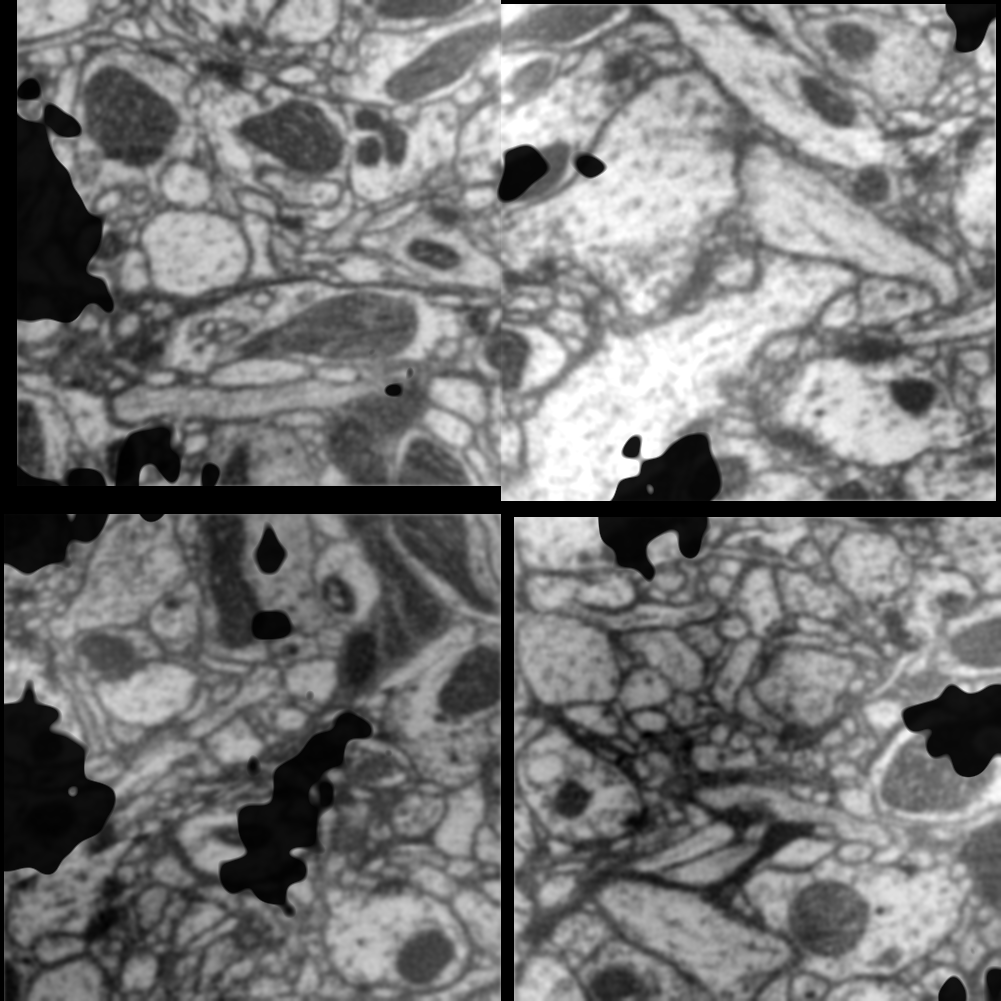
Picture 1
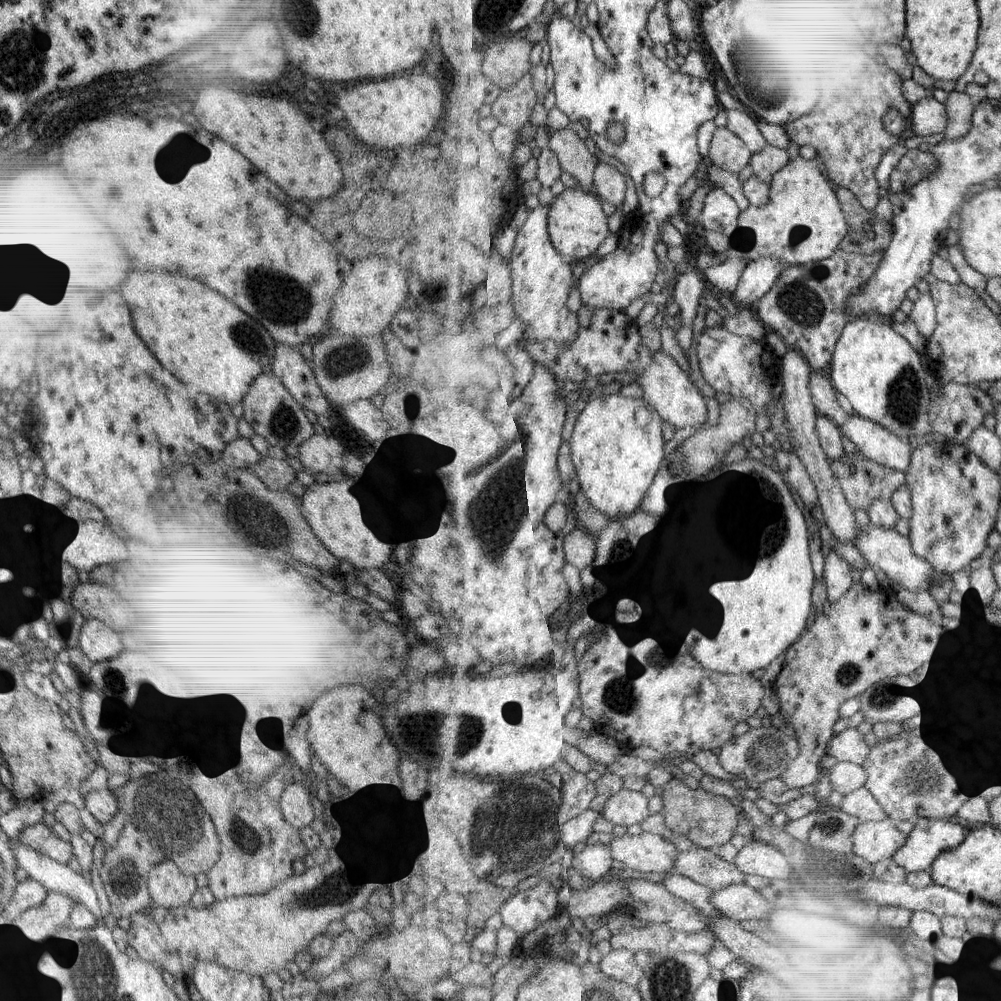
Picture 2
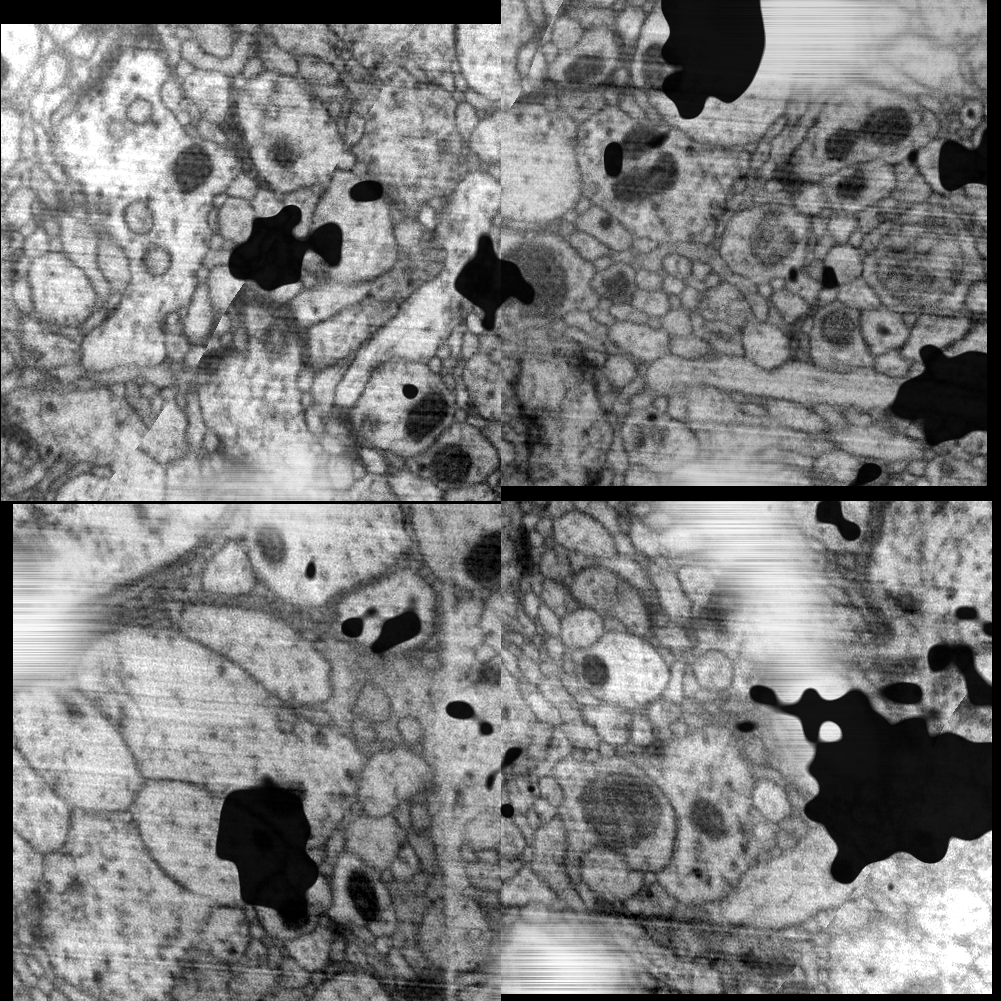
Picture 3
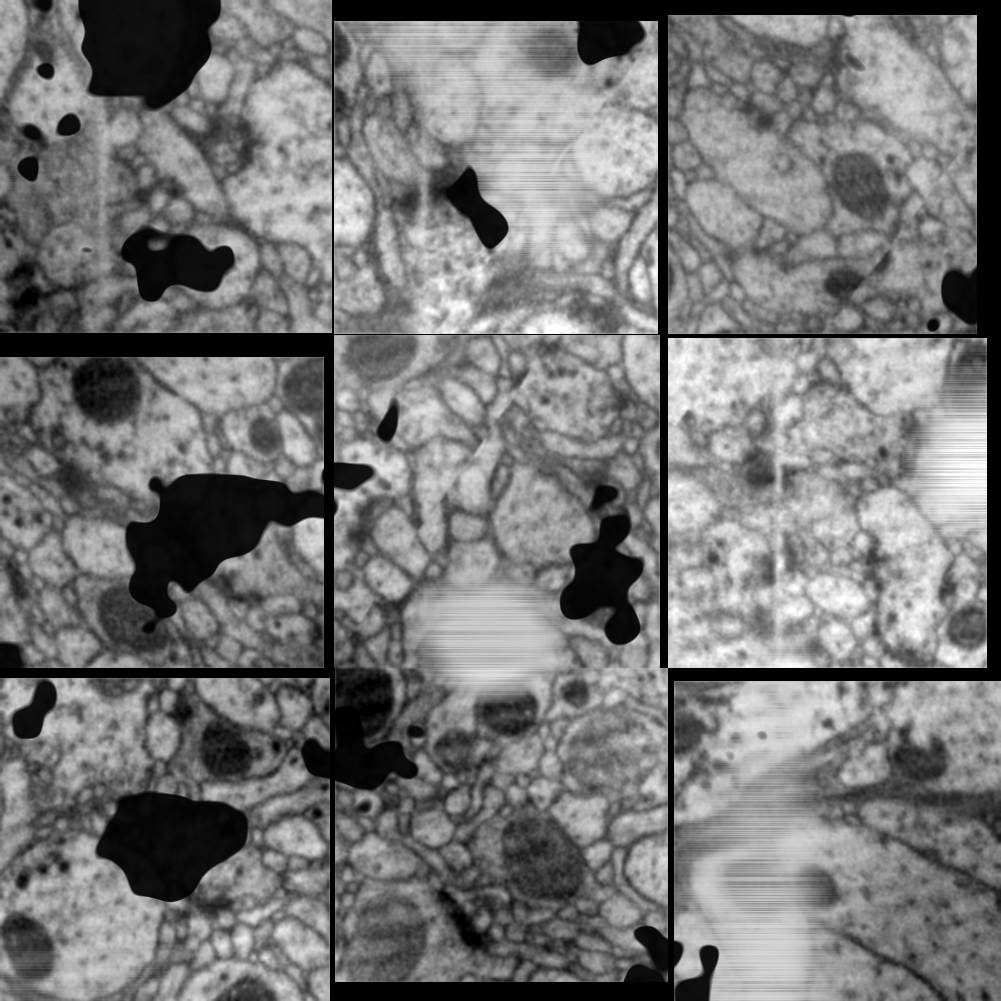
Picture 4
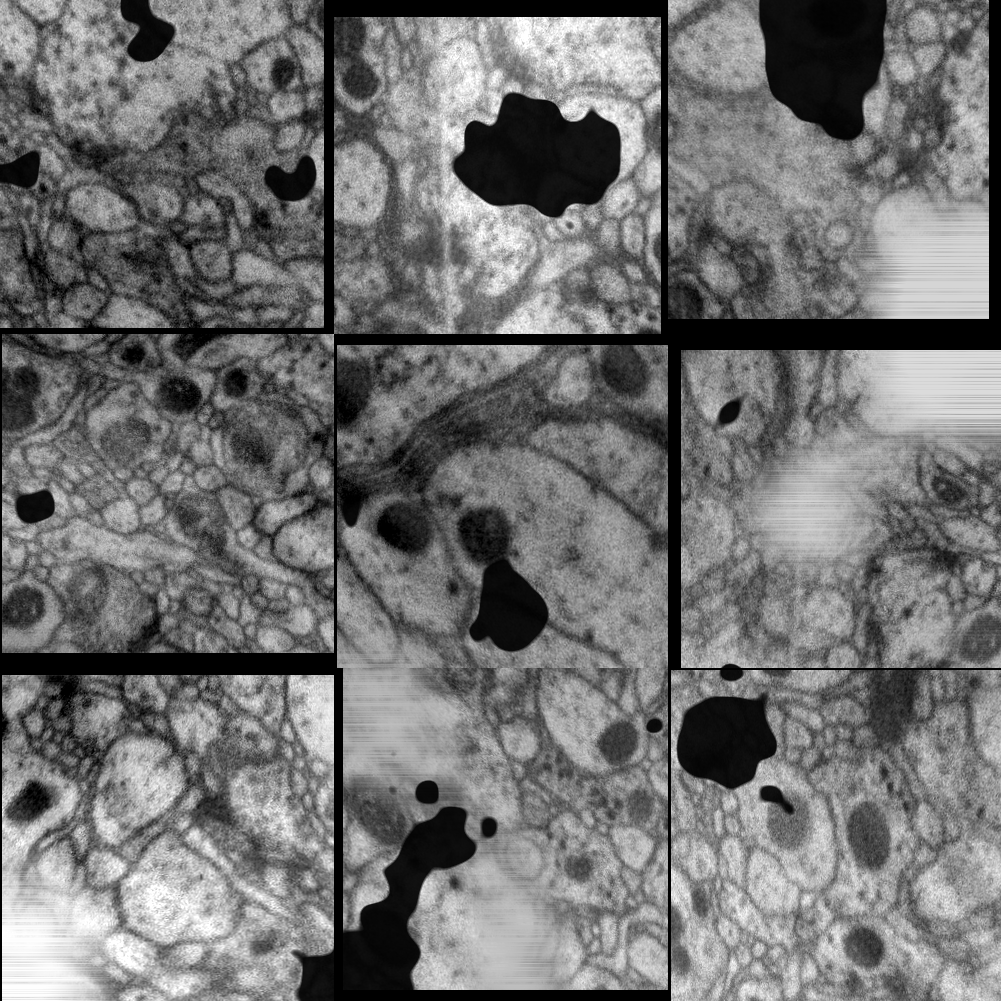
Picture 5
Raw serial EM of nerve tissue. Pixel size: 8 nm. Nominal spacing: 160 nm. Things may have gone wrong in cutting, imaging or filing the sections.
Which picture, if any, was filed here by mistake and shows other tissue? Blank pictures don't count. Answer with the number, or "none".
1

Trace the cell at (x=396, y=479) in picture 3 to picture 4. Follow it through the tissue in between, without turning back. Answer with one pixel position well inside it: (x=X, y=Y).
(x=293, y=836)

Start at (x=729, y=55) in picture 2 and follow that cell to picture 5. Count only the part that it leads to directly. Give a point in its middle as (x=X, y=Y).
(x=138, y=783)

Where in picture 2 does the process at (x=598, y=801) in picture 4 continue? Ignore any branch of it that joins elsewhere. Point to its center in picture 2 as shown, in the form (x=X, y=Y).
(x=878, y=842)

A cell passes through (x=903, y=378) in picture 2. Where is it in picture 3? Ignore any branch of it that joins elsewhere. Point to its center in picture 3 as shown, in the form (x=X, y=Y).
(x=405, y=408)

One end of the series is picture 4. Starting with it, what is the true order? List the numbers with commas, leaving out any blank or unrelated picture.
4, 5, 3, 2

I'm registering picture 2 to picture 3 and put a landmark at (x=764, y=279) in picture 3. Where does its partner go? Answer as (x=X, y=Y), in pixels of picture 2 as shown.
(x=765, y=791)

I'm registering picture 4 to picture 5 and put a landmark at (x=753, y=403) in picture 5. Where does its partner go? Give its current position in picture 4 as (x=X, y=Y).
(x=724, y=391)

